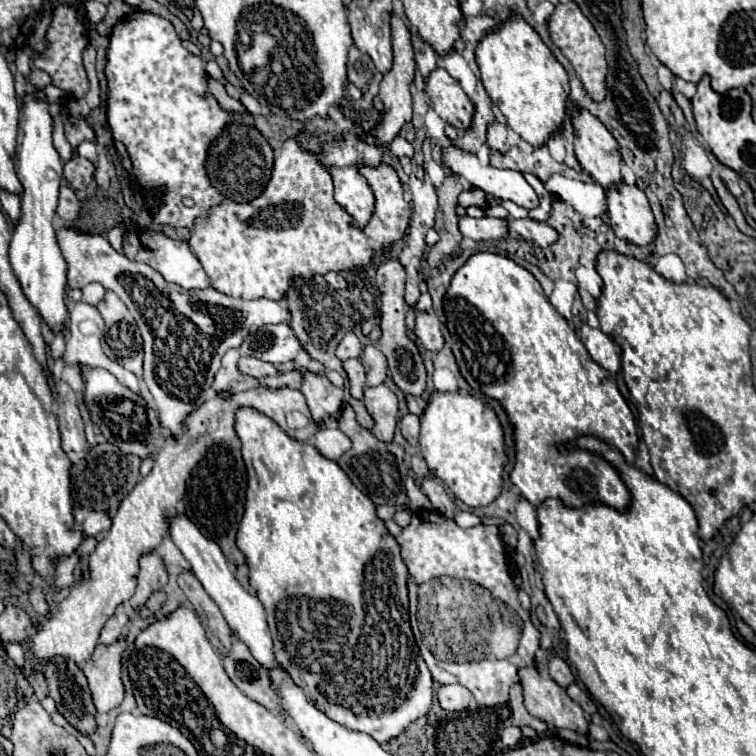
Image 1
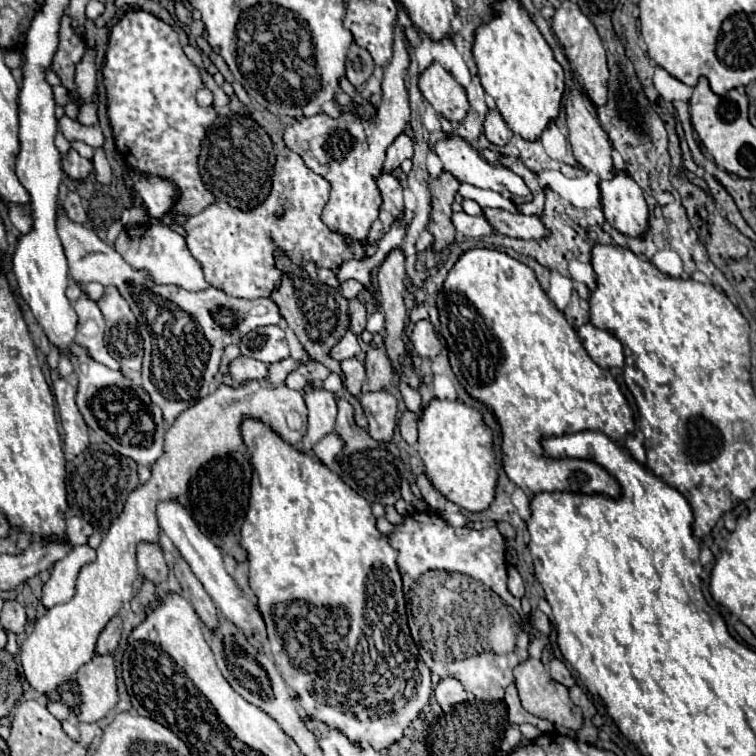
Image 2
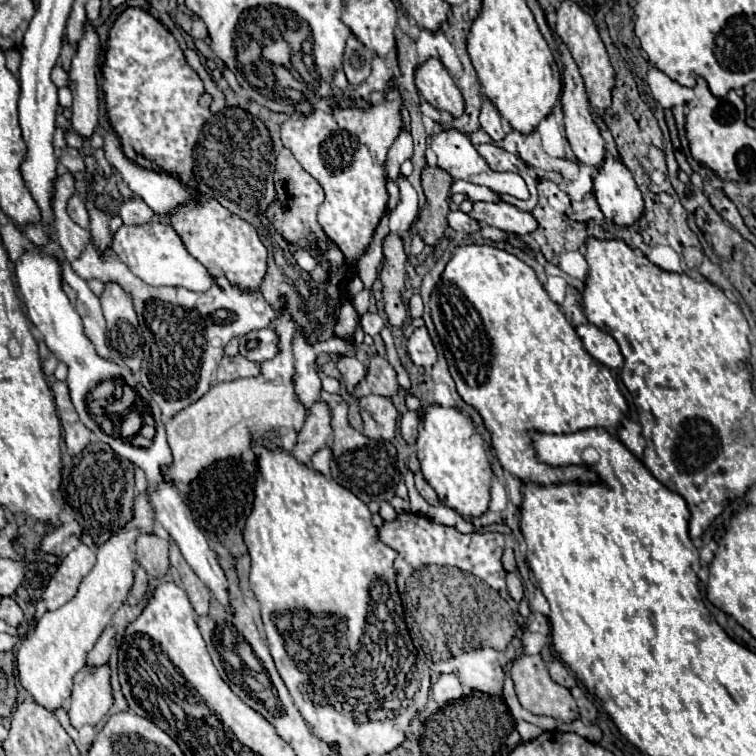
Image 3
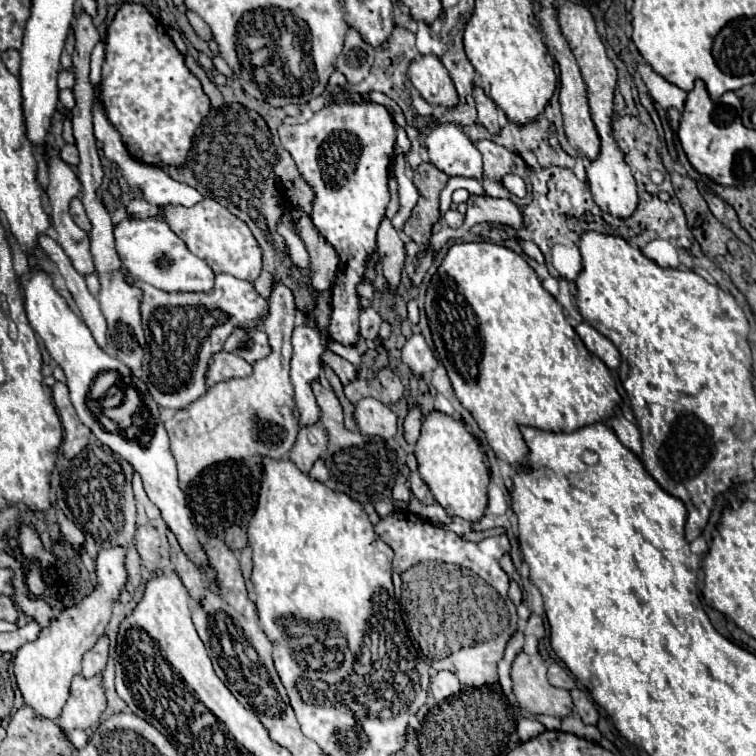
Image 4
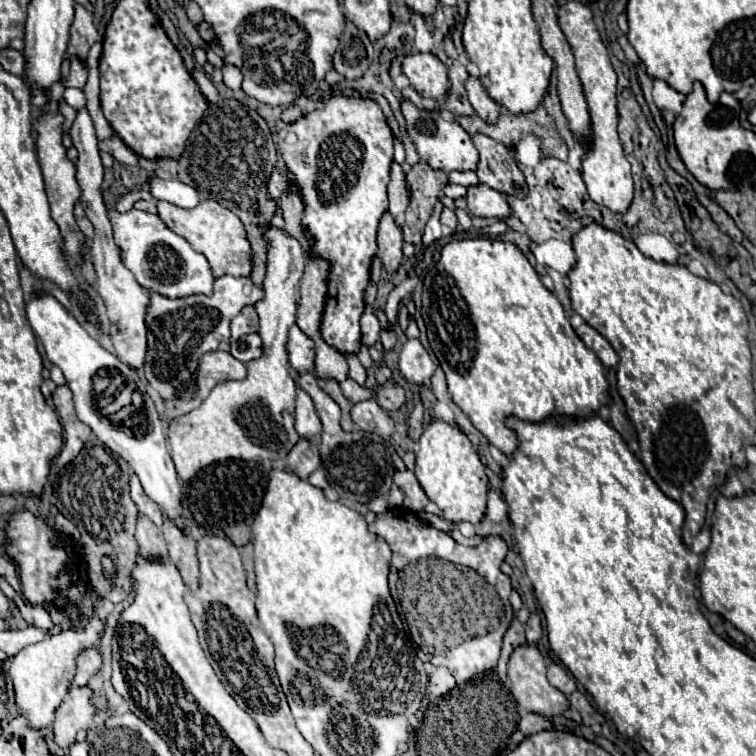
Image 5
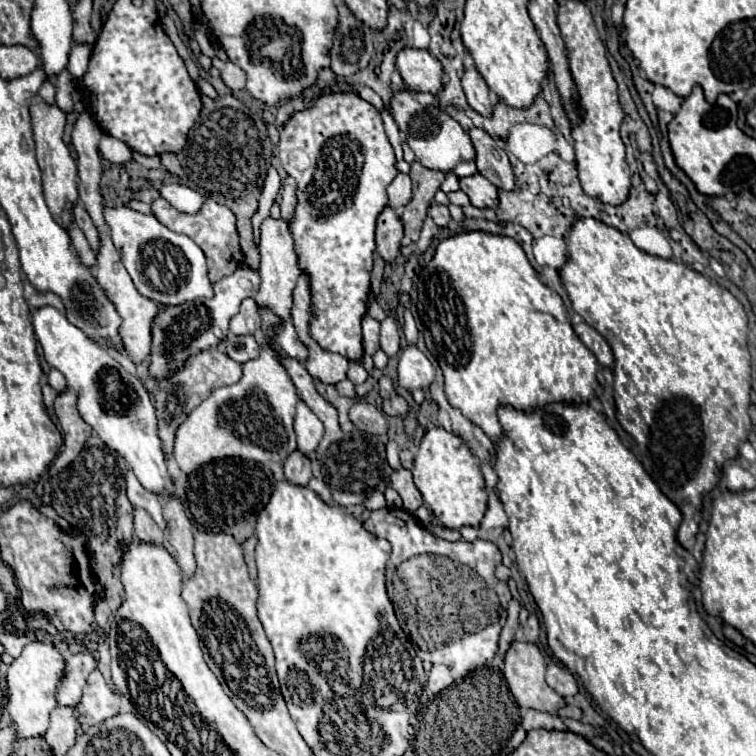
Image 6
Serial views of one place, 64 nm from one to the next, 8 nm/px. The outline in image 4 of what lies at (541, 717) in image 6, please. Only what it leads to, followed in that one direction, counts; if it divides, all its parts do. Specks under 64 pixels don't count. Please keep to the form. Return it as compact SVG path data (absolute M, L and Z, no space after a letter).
M520 718L518 720L518 734L520 734L520 740L526 742L538 734L542 734L546 728L538 722L538 720L528 720L528 718Z

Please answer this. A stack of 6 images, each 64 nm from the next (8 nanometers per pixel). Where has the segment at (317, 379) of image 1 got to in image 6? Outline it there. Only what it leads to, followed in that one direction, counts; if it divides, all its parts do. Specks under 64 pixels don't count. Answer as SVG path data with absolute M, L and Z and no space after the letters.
M294 450L294 454L290 454L284 462L284 476L294 484L306 486L308 480L312 478L312 472L314 472L312 458L304 456L300 450Z

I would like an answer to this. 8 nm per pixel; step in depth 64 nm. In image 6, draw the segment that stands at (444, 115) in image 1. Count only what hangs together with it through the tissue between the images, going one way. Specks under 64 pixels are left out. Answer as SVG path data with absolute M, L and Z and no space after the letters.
M404 48L396 58L396 68L404 82L416 92L430 92L436 96L442 90L442 64L432 58L428 50Z

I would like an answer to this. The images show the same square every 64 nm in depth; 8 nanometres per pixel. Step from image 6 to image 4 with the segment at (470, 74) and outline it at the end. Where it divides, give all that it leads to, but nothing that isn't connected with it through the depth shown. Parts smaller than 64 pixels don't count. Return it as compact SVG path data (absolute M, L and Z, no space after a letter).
M474 88L474 100L478 108L478 122L490 130L490 134L498 134L500 124L498 124L498 106L484 94L482 88Z

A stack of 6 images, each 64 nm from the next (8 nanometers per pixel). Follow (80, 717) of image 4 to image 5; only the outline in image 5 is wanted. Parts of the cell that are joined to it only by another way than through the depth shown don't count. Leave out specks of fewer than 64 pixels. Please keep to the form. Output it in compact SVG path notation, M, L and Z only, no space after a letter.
M74 686L70 688L68 698L56 710L56 720L52 724L54 740L58 746L68 748L74 744L74 736L80 728L90 728L94 724L94 704L90 702L90 688L88 686Z

